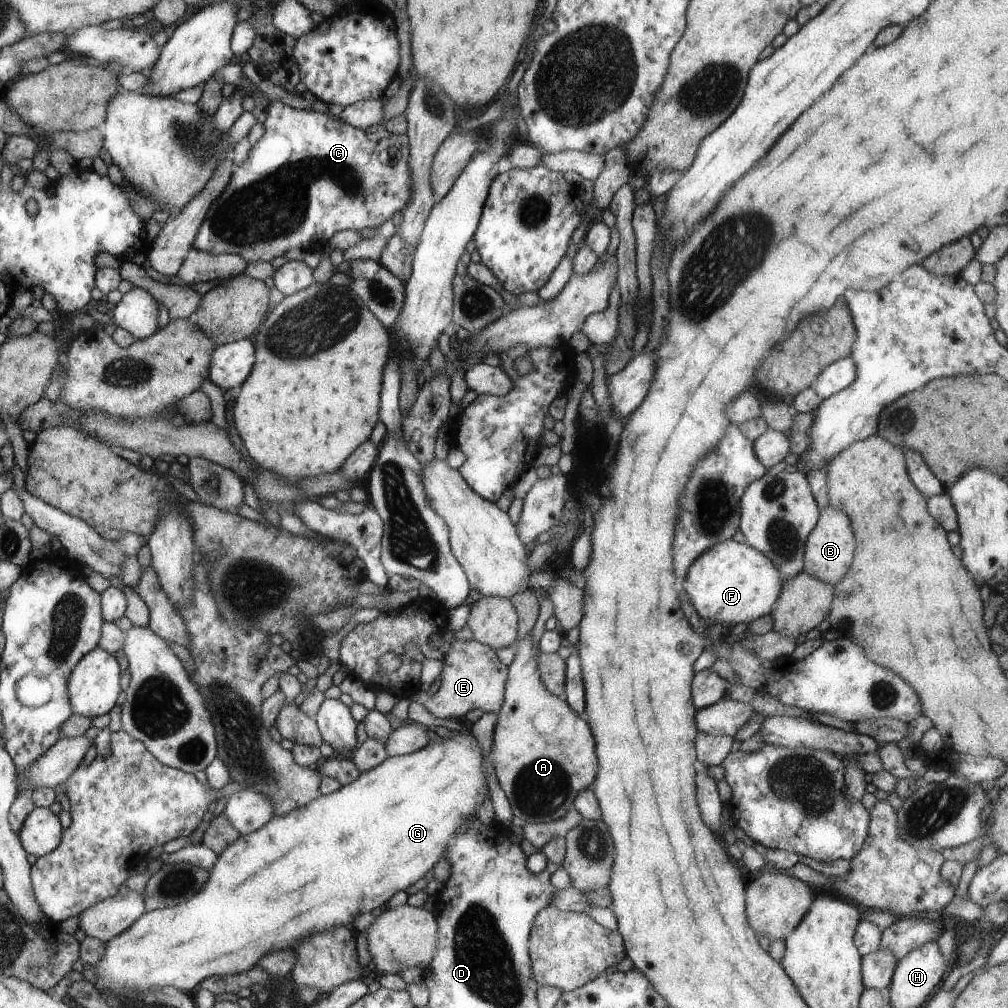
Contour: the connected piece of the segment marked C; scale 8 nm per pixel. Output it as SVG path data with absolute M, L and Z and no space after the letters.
M272 100L268 104L268 112L266 116L265 128L266 133L252 146L246 160L241 166L235 166L233 168L233 174L228 182L224 191L216 198L214 206L209 211L207 218L200 224L198 228L198 234L194 238L194 244L192 248L196 250L202 250L206 254L212 254L212 256L222 255L237 255L246 260L246 263L264 261L269 263L274 258L283 257L284 254L294 250L294 248L321 252L334 236L337 231L344 230L372 230L378 228L380 224L384 224L386 220L394 220L394 214L400 212L406 204L408 204L408 196L412 192L412 174L408 168L408 156L409 156L409 139L405 134L390 134L386 130L384 124L378 124L371 128L358 129L345 123L338 122L333 119L332 116L326 114L320 114L320 112L298 110L298 108L292 108L280 100Z

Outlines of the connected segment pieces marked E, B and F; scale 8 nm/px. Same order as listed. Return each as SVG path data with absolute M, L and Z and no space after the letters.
M455 639L446 650L444 668L440 669L440 688L430 696L419 693L413 700L420 702L435 718L460 718L474 709L498 714L504 704L505 686L509 668L506 667L490 646L475 640Z
M826 506L819 510L818 523L814 530L808 534L804 546L804 566L802 568L816 580L822 580L822 582L836 587L842 580L842 576L848 572L855 550L856 540L850 518L840 508Z
M729 539L700 554L688 568L686 578L679 580L679 587L686 590L688 600L703 621L712 620L724 624L750 624L774 610L782 592L782 576L756 548Z

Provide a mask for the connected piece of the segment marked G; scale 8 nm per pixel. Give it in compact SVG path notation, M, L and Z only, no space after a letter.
M472 730L466 732L454 731L453 736L441 738L439 742L430 742L422 750L412 752L407 756L396 755L384 760L379 766L364 772L360 778L354 782L342 785L340 790L332 792L326 796L321 794L316 800L308 802L302 808L294 808L286 816L276 816L272 818L264 827L252 834L246 834L236 840L232 846L226 849L218 856L217 864L209 869L209 878L206 886L198 892L188 902L161 910L152 910L146 912L137 922L134 922L130 928L126 928L122 934L105 943L105 949L102 958L92 966L96 972L96 988L102 996L116 996L116 992L134 988L136 992L150 992L158 990L164 986L174 986L180 992L192 995L194 988L202 984L207 979L214 976L226 976L246 972L254 966L257 966L258 960L266 956L268 952L274 950L292 949L293 944L298 940L308 938L310 934L324 932L336 928L336 922L342 926L350 927L350 924L356 920L356 916L372 912L380 908L382 904L388 902L396 892L406 891L406 889L418 880L423 878L430 870L433 870L444 858L446 846L450 838L460 830L460 828L470 828L470 820L476 816L476 808L483 805L487 796L490 796L488 783L486 780L486 770L482 765L485 761L482 749L479 746L477 738L472 734Z

